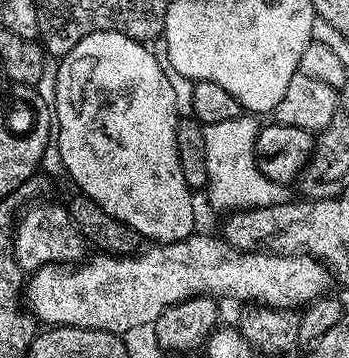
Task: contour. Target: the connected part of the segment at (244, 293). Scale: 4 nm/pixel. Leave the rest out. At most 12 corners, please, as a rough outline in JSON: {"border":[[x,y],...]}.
{"border":[[201,232],[136,254],[41,266],[24,302],[47,327],[126,336],[186,298],[309,306],[310,254]]}

